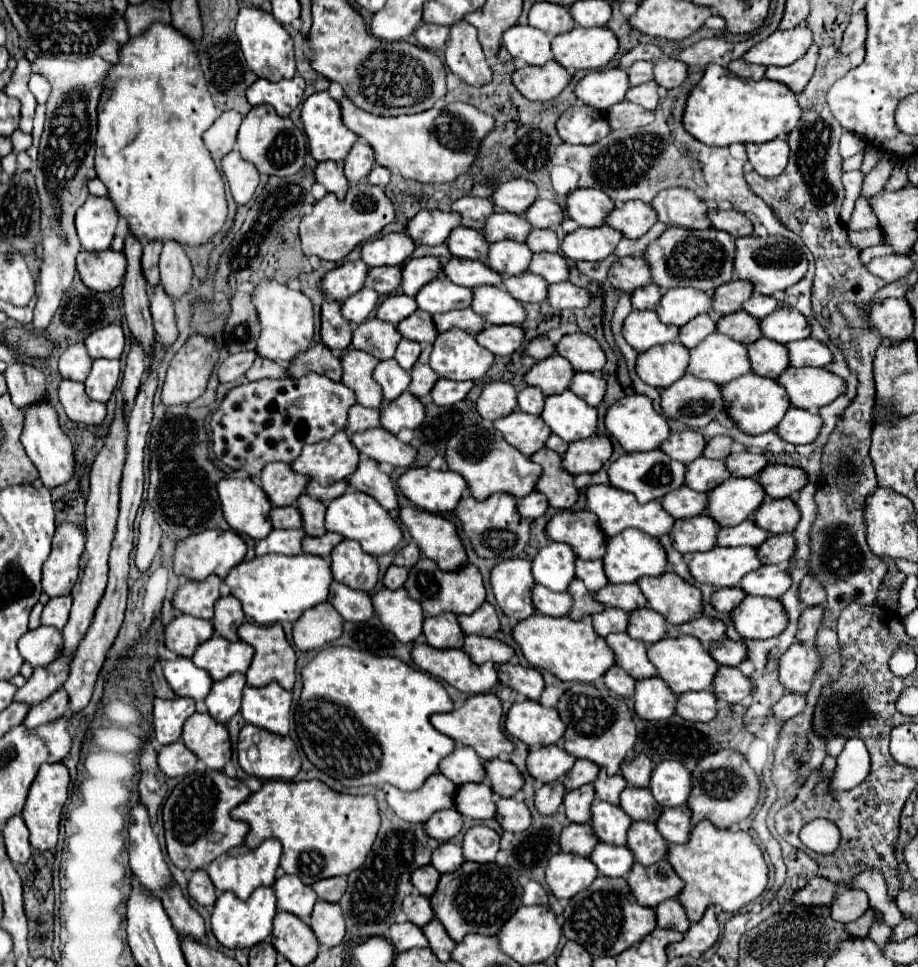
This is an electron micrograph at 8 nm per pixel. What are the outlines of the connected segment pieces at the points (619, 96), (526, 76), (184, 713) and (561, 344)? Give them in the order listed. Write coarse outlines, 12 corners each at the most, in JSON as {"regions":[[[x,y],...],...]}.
{"regions":[[[621,68],[587,72],[575,96],[595,110],[625,100],[629,78]],[[555,60],[515,70],[511,80],[527,100],[561,94],[571,74]],[[195,700],[153,702],[153,734],[159,744],[181,738]],[[581,332],[563,336],[555,350],[579,372],[599,372],[605,352]]]}

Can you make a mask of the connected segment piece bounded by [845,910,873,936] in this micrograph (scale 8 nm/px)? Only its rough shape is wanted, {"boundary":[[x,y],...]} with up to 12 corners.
{"boundary":[[873,910],[859,920],[845,924],[849,934],[867,936],[873,924]]}

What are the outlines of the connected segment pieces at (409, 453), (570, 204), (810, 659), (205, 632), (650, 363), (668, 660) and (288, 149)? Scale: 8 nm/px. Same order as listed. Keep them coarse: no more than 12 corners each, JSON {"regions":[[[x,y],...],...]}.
{"regions":[[[383,428],[355,432],[353,446],[379,464],[407,468],[415,448]],[[597,188],[567,196],[567,216],[585,228],[603,226],[613,200]],[[795,642],[779,658],[779,682],[807,694],[817,648]],[[177,614],[165,646],[191,658],[213,636],[209,620]],[[679,342],[637,358],[639,378],[667,388],[687,372],[689,350]],[[661,638],[647,658],[673,694],[707,690],[719,664],[691,638]],[[269,104],[237,134],[241,158],[261,174],[303,168],[307,136]]]}

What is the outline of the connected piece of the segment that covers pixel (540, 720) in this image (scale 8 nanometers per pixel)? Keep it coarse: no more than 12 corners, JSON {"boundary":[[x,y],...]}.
{"boundary":[[515,702],[505,730],[529,748],[557,744],[565,726],[557,710]]}

